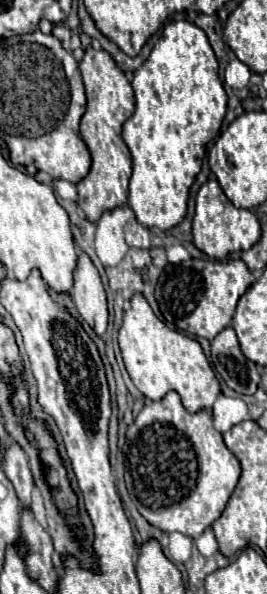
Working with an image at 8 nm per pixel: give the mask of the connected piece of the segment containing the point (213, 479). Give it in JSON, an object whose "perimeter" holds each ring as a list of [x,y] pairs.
{"perimeter":[[[170,390],[162,400],[148,400],[134,424],[126,432],[126,488],[140,514],[164,532],[182,532],[190,538],[198,538],[226,508],[226,502],[240,478],[240,462],[226,448],[222,434],[212,426],[212,412],[198,410],[188,412],[180,396]]]}

